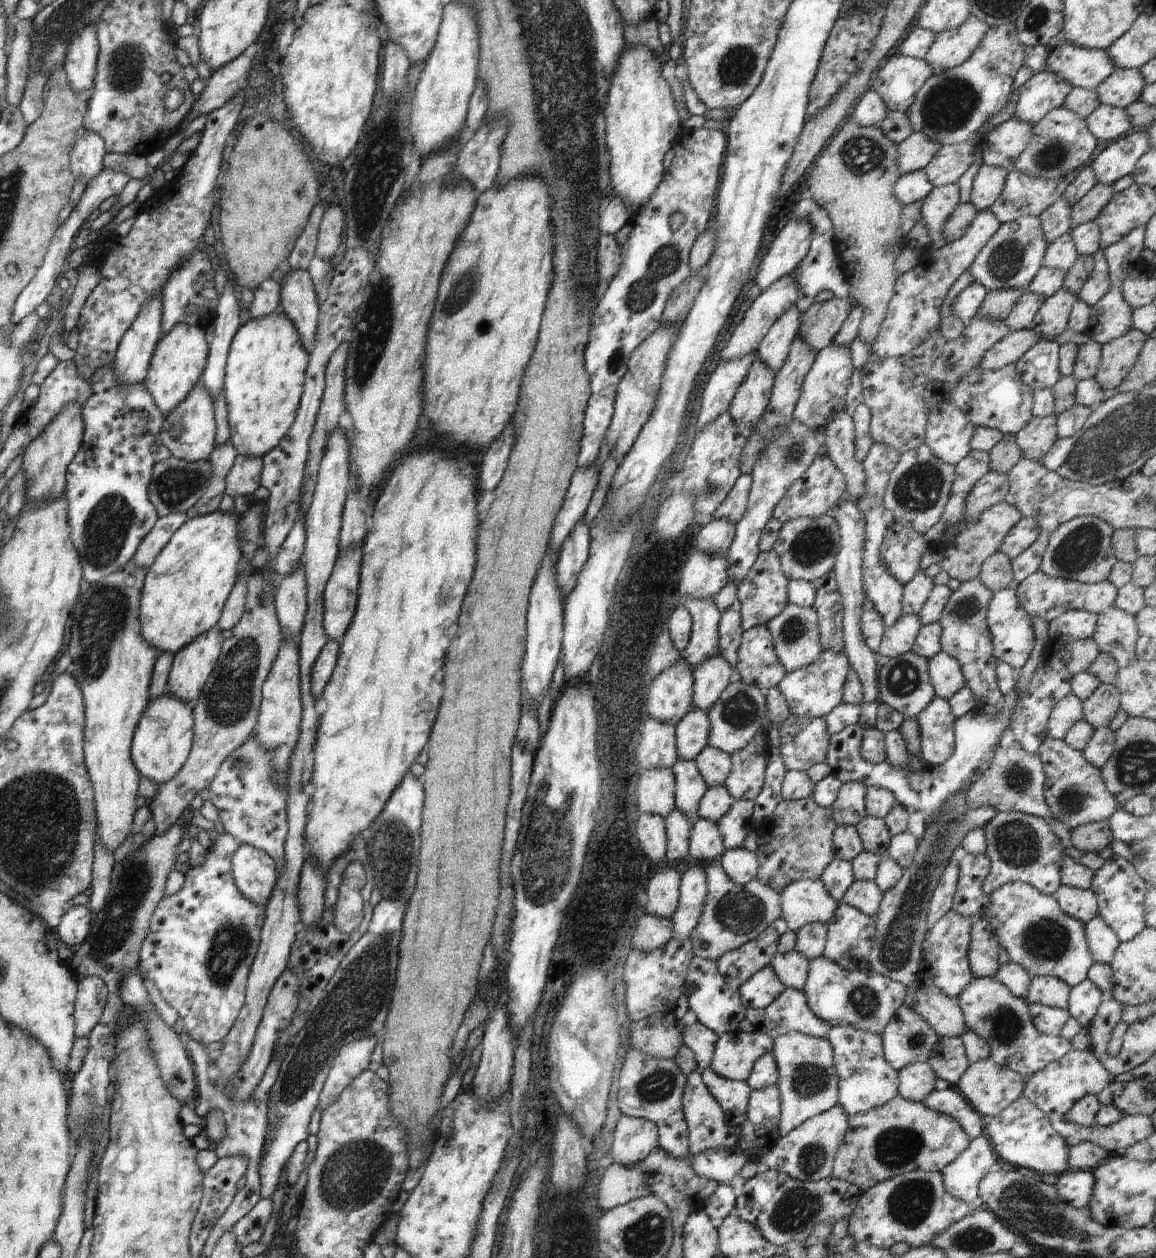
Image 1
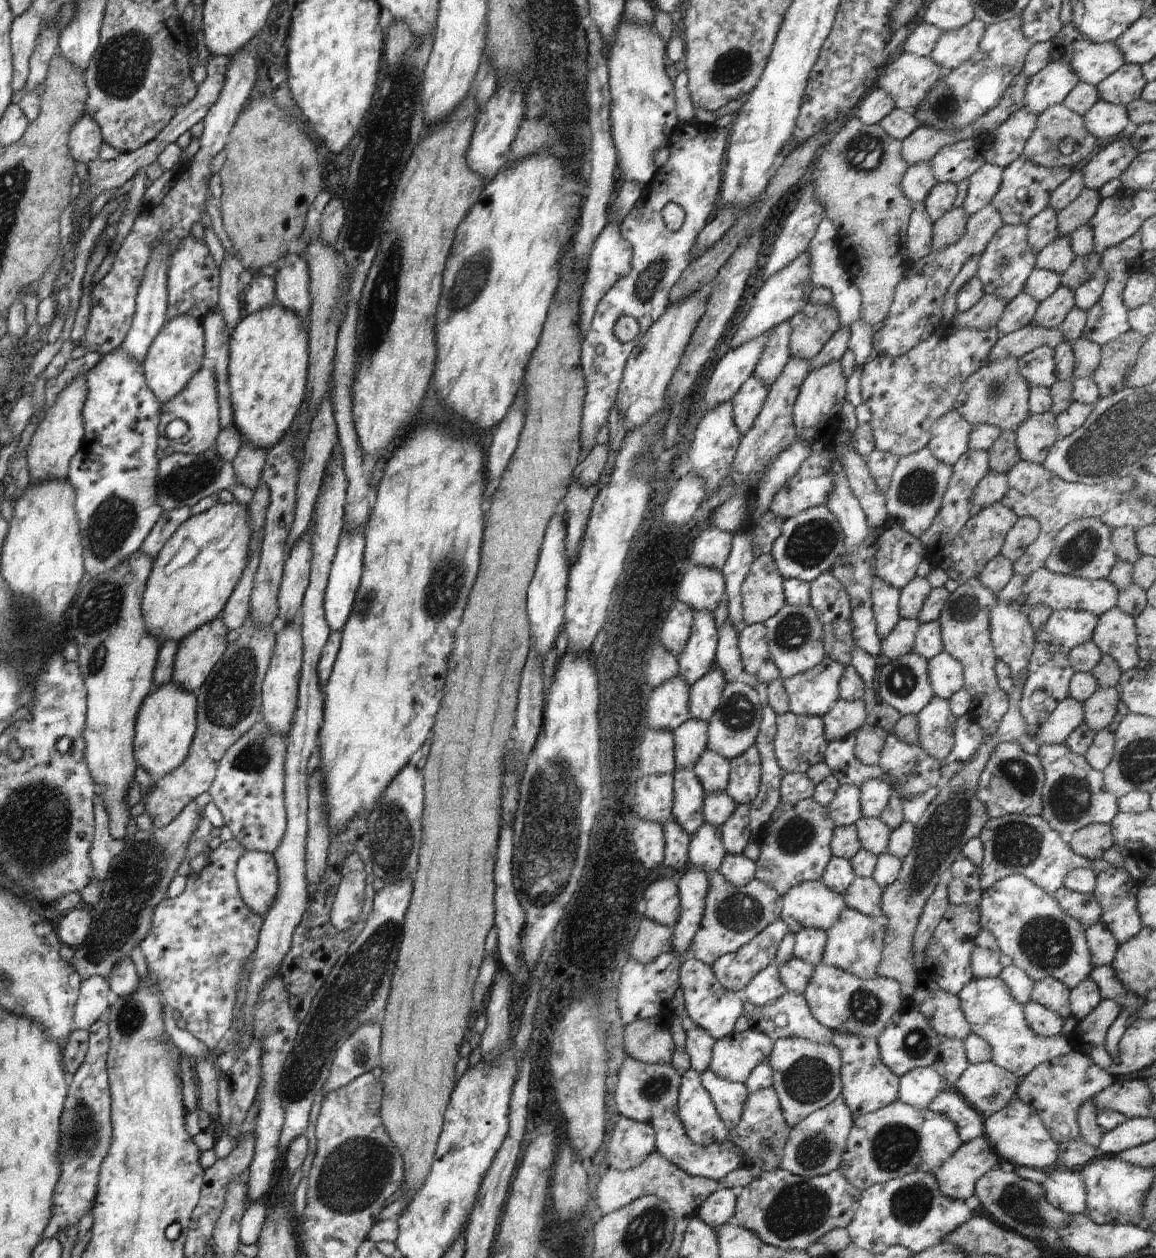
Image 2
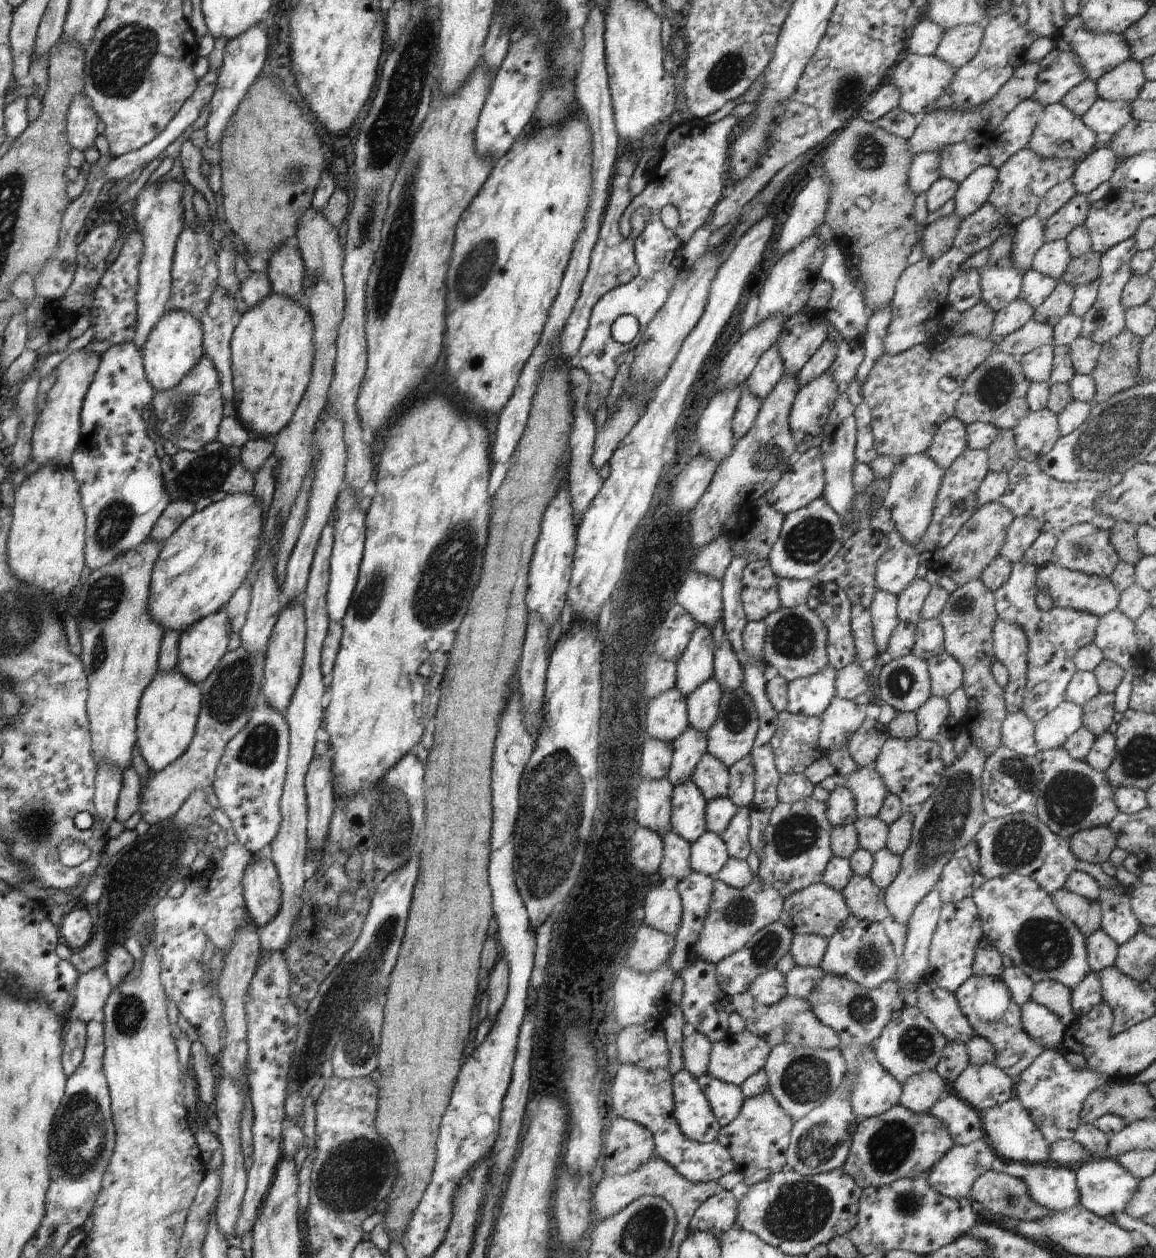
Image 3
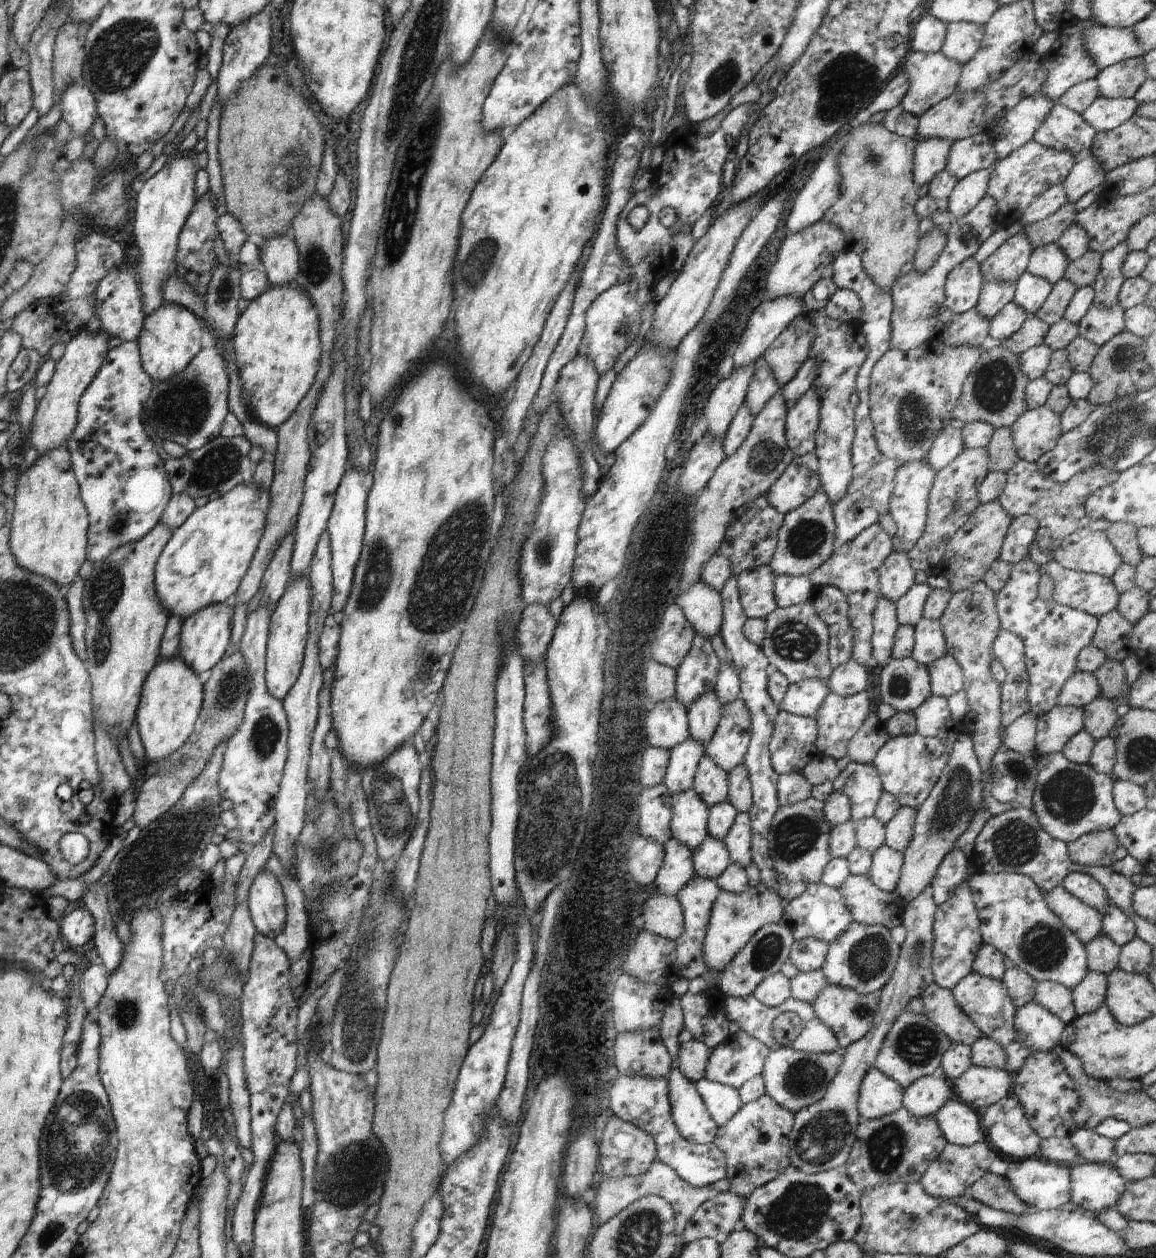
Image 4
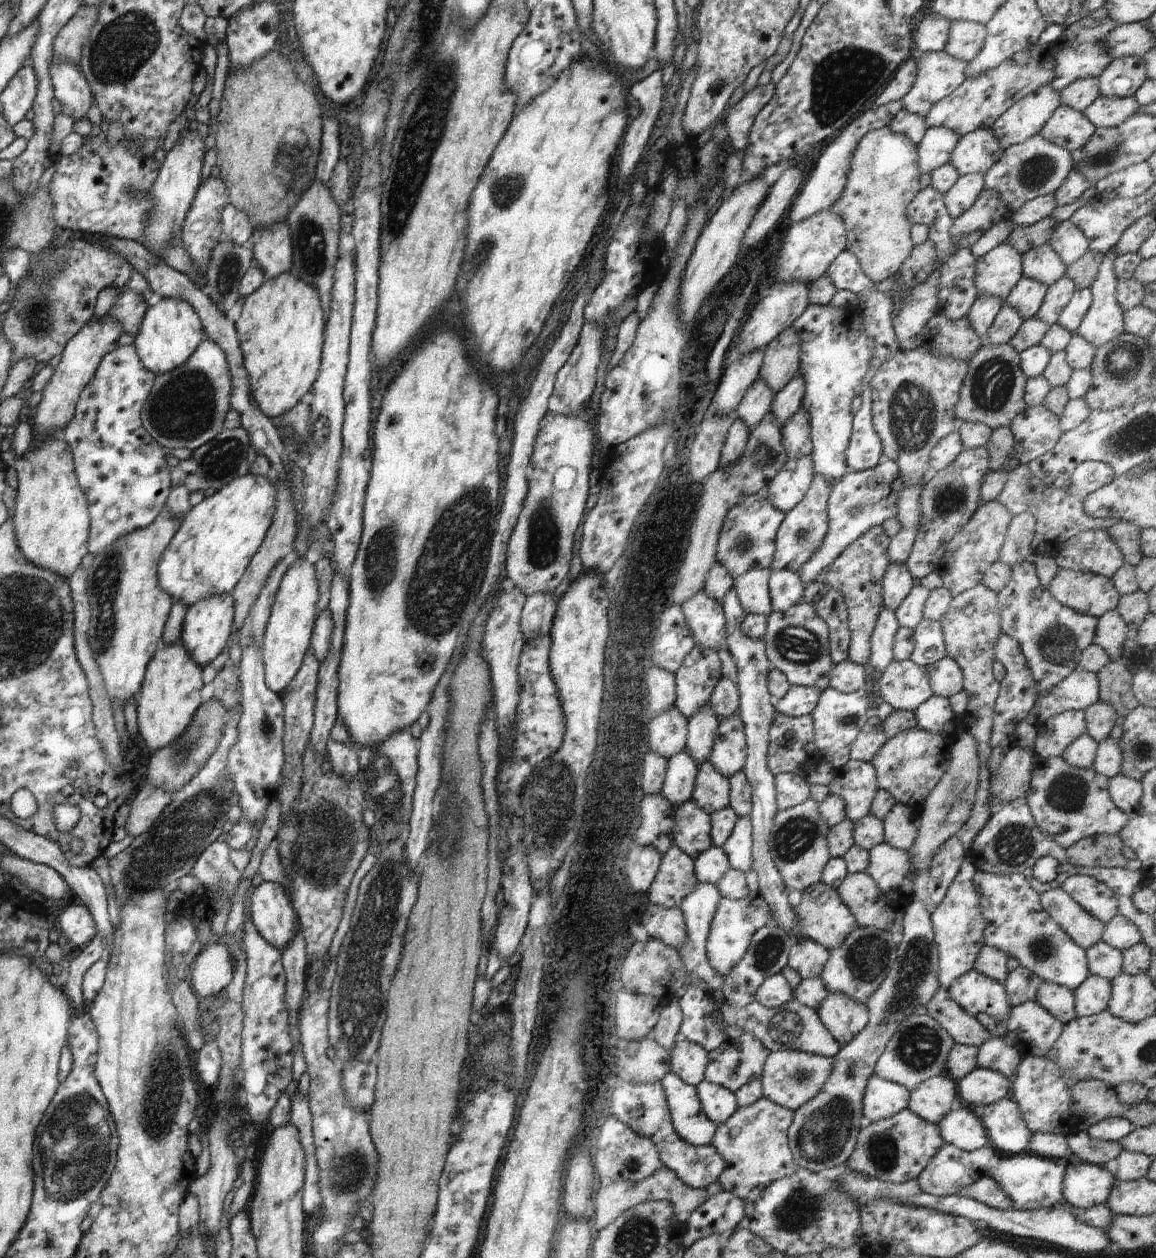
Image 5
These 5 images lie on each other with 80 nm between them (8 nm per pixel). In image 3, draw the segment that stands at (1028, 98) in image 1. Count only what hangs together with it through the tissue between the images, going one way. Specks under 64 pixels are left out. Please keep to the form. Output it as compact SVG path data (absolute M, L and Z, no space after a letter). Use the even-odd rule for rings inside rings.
M1061 35L1055 37L1054 43L1055 47L1050 54L1039 62L1042 69L1038 73L1036 90L1032 98L1044 107L1060 103L1061 98L1070 92L1071 88L1089 78L1076 53Z

